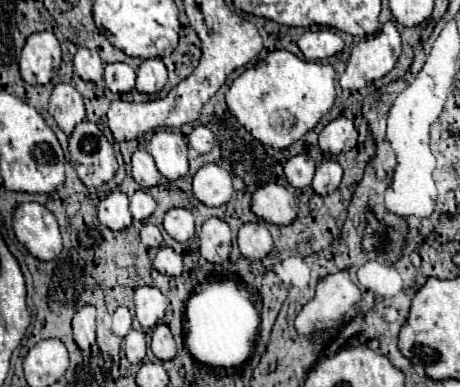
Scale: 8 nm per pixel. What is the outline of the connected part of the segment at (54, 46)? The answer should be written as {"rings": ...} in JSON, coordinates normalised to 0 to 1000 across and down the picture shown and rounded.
{"rings":[[[107,78],[67,88],[41,150],[46,202],[72,222],[102,217],[124,191],[128,171],[133,171],[133,119],[124,93]]]}

